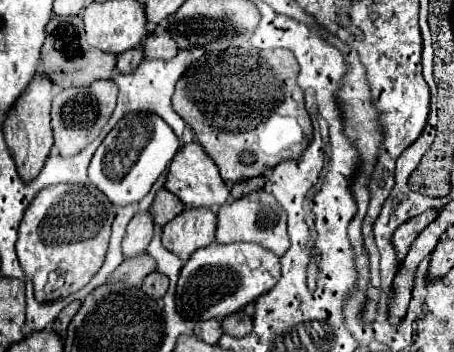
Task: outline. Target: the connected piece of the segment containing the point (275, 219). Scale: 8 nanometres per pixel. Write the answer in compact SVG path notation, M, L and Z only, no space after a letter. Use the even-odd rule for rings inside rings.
M265 190L251 192L243 198L227 202L217 212L219 224L217 224L217 242L219 244L231 244L231 242L255 242L269 250L273 250L277 256L283 256L287 248L291 246L287 236L287 214L279 206L273 194Z

